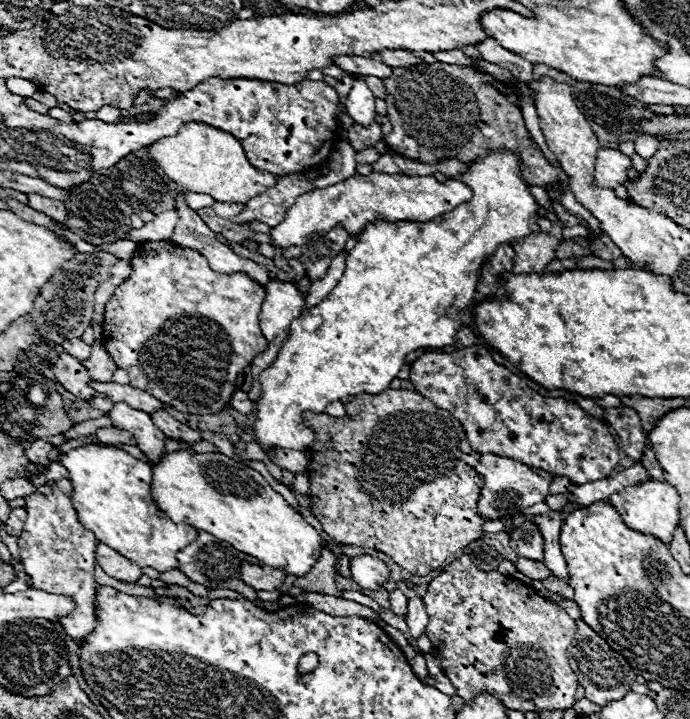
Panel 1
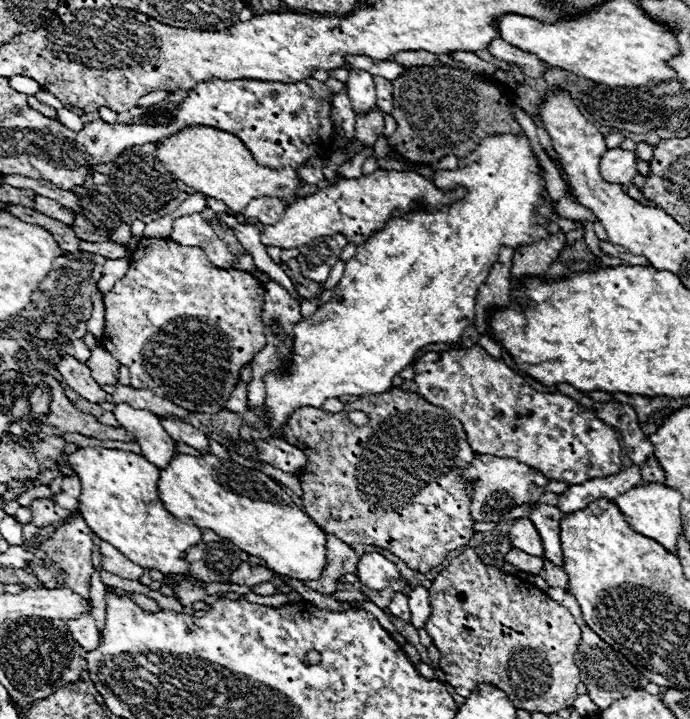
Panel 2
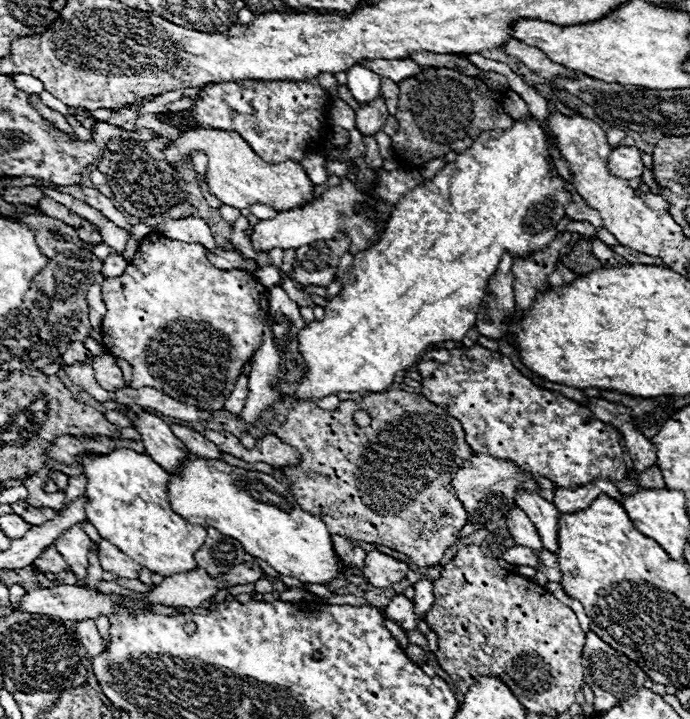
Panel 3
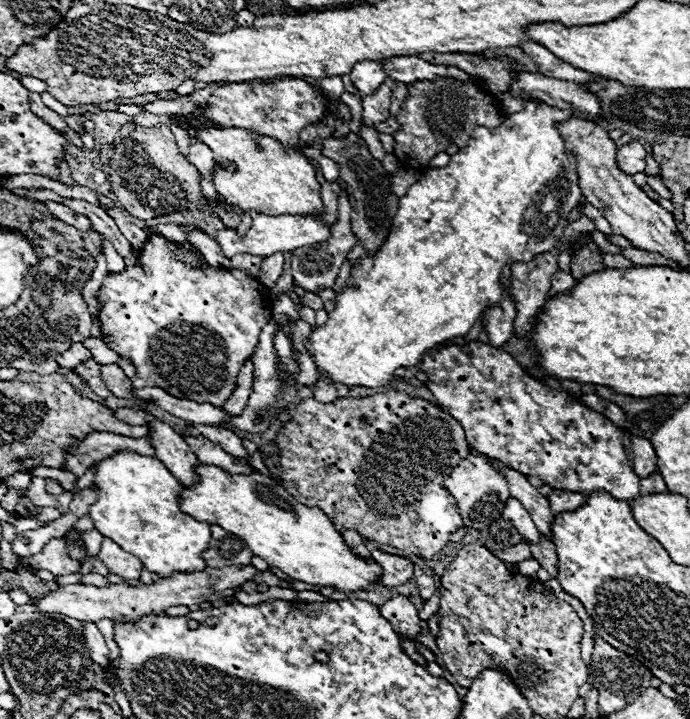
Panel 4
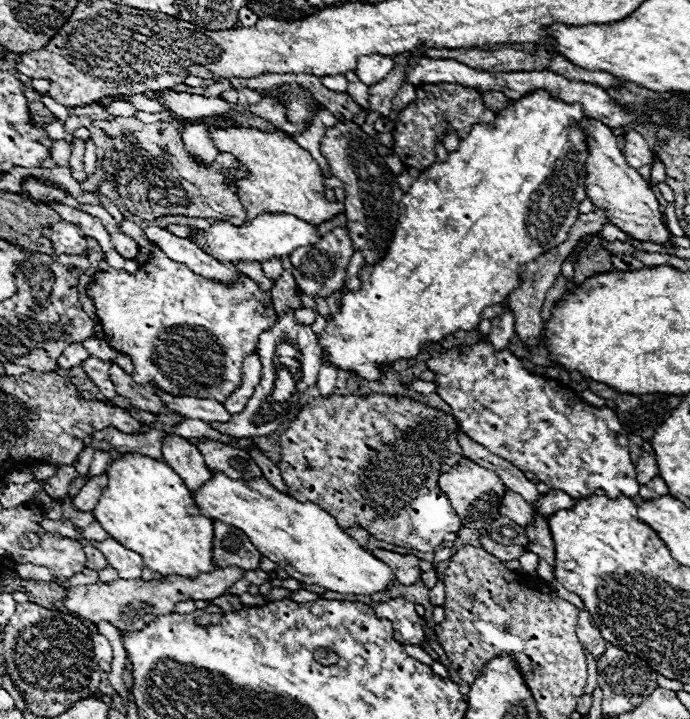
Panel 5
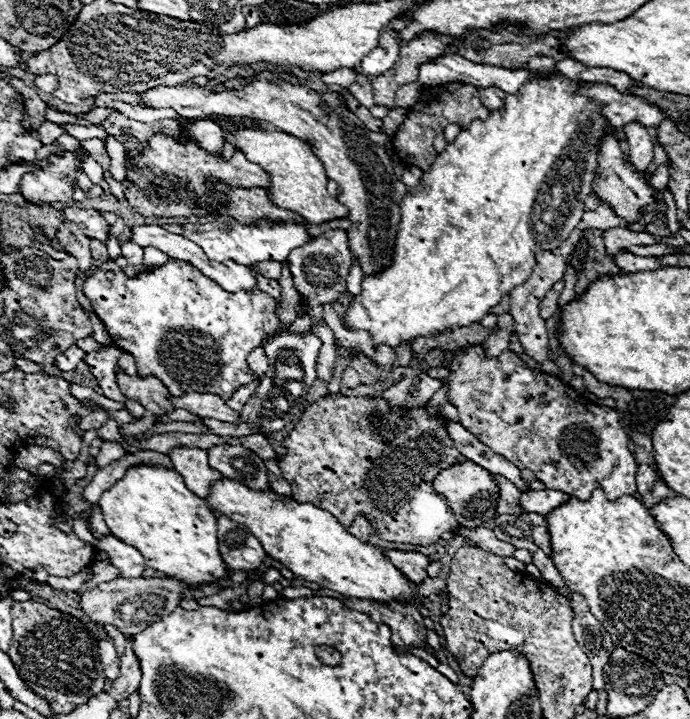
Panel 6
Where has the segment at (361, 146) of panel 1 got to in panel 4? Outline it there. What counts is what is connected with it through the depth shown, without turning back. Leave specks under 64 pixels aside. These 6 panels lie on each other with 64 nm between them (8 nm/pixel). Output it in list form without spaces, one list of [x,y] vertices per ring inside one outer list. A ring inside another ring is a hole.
[[[386,78],[384,84],[368,98],[362,98],[362,124],[376,128],[380,122],[390,118],[390,92],[392,92],[394,80]]]

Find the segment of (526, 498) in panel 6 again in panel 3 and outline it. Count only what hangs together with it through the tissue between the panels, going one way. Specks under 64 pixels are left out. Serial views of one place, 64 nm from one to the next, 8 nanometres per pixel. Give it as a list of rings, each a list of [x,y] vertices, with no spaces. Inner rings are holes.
[[[596,480],[590,482],[588,486],[578,486],[578,488],[558,488],[554,494],[556,494],[554,504],[562,514],[588,508],[594,502],[594,498],[598,498],[600,494],[608,494],[614,500],[620,498],[618,486],[610,480]]]

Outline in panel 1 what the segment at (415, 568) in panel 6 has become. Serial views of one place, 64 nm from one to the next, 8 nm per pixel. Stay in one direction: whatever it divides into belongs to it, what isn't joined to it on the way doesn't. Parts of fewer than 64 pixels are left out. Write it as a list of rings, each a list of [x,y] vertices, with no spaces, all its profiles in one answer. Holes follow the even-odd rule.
[[[372,556],[350,558],[350,574],[352,580],[366,590],[378,590],[384,582],[388,582],[386,564]]]

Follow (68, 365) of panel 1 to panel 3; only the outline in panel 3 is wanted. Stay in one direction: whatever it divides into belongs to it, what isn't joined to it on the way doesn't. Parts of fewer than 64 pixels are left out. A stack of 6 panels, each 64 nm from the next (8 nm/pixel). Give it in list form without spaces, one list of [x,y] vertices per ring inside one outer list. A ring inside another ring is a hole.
[[[74,362],[70,366],[62,366],[62,370],[66,372],[66,376],[72,380],[72,384],[80,386],[86,394],[90,394],[94,400],[98,402],[106,402],[110,400],[110,392],[106,392],[94,378],[94,370],[90,364],[84,362]]]

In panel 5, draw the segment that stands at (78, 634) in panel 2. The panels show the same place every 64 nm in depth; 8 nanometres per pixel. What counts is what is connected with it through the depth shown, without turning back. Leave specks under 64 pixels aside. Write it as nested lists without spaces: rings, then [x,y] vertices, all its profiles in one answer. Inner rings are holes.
[[[96,630],[90,632],[90,640],[92,640],[92,650],[94,650],[94,662],[104,670],[110,672],[110,662],[112,662],[112,648],[110,642]]]

